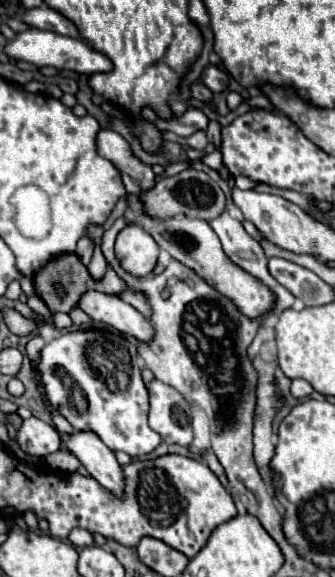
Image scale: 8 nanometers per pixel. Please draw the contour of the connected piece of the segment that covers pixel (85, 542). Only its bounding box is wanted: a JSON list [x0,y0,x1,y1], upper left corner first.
[68,528,94,548]

